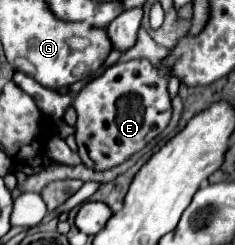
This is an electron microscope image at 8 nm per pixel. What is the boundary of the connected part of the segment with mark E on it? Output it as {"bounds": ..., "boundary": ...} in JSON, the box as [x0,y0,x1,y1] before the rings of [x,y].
{"bounds":[72,60,172,170],"boundary":[[[128,60],[110,66],[104,74],[88,82],[76,94],[72,104],[78,112],[78,154],[82,162],[94,170],[106,170],[122,164],[130,154],[144,148],[166,128],[172,112],[168,88],[164,80],[160,80],[156,66],[148,60]]]}

